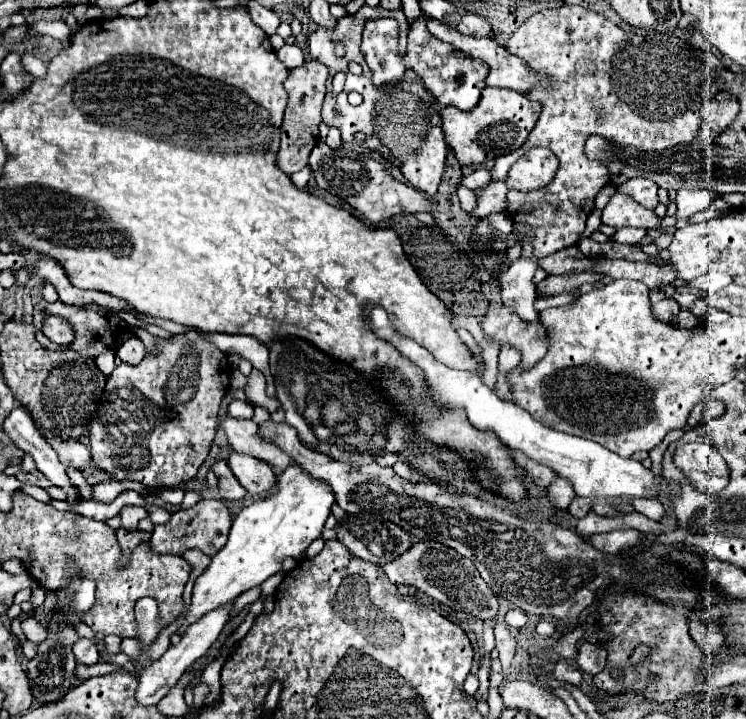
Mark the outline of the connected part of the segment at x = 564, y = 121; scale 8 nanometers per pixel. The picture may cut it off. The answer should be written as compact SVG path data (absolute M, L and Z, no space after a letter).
M560 6L554 10L540 10L532 14L528 20L514 30L506 42L506 50L526 62L530 70L538 78L548 78L548 84L536 84L526 92L530 100L538 100L542 104L542 114L526 138L526 142L516 150L502 158L496 158L492 166L494 180L506 180L512 164L530 148L542 146L556 154L560 160L558 172L550 184L540 190L530 192L508 192L508 206L512 220L520 220L532 226L534 230L534 254L544 258L562 248L576 244L586 228L586 218L594 208L594 196L612 182L608 166L604 162L590 160L584 154L584 144L590 136L602 136L604 140L618 146L632 146L642 152L656 152L664 148L672 148L680 142L690 142L698 130L702 120L702 104L724 88L724 70L720 74L718 68L710 66L710 54L698 46L684 42L674 34L660 34L652 30L624 30L610 18L582 8L582 6Z

